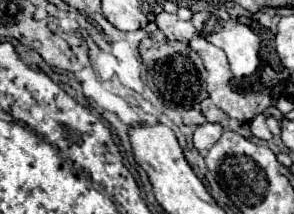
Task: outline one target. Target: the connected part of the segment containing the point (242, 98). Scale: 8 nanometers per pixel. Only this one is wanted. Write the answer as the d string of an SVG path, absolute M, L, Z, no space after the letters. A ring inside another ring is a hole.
M196 35L192 41L190 41L190 47L202 57L204 61L204 67L206 67L206 85L208 85L208 97L212 99L212 103L222 109L230 119L238 119L238 121L252 121L256 115L264 113L266 107L272 105L272 99L270 99L270 91L268 89L258 89L258 91L240 91L234 87L234 75L228 67L228 59L226 59L226 53L218 47L214 47L212 43L208 43L204 37Z

